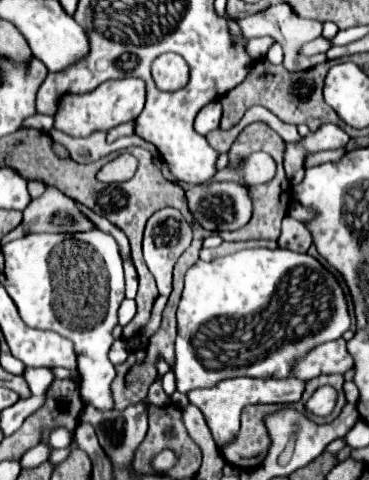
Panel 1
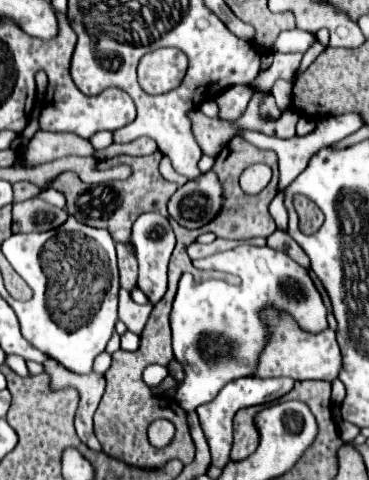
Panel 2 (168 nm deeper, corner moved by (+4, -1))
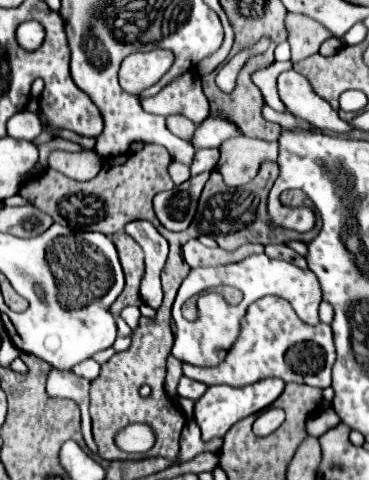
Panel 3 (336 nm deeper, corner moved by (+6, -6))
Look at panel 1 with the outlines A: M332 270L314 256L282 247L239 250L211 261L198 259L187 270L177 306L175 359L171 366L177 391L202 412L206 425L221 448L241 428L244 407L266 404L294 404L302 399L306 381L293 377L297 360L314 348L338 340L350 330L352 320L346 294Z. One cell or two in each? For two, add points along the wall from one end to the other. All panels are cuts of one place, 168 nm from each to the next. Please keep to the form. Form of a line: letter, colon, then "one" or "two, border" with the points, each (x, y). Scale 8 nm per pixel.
A: two, border (292, 377), (228, 377), (208, 387), (191, 389), (187, 394)

